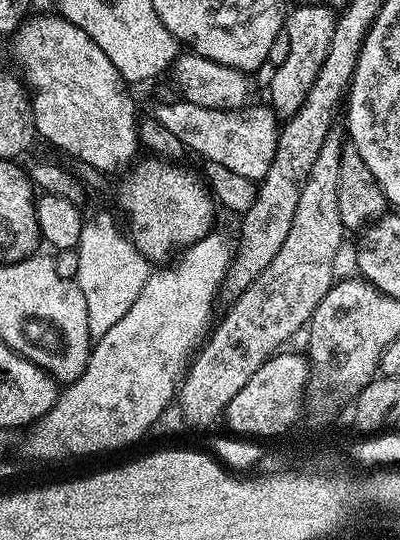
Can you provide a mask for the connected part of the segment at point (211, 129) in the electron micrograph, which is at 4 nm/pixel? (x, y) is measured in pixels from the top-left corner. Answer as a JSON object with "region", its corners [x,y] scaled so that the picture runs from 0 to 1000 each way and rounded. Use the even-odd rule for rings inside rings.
{"region":[[[440,189],[425,198],[403,198],[388,206],[388,219],[413,231],[425,246],[438,246],[438,254],[448,254],[453,267],[480,285],[485,280],[488,285],[505,287],[505,296],[548,300],[560,311],[578,313],[580,319],[635,335],[650,335],[668,320],[668,313],[678,313],[678,298],[688,291],[693,274],[698,222],[670,196],[615,194],[600,206],[540,206],[538,202],[508,202],[485,191]]]}

